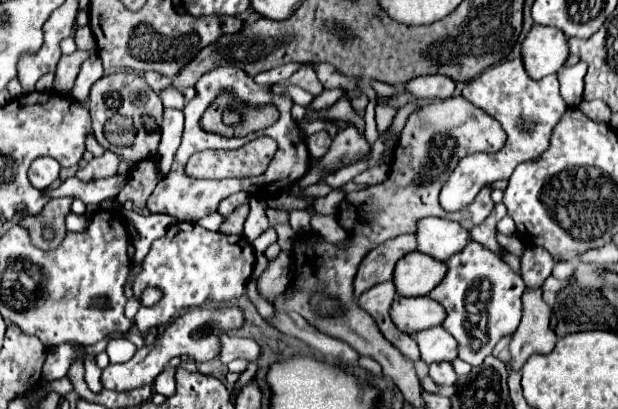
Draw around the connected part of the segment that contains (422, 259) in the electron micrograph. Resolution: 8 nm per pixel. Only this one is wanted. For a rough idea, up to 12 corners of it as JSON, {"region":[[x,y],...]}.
{"region":[[422,252],[394,266],[400,296],[426,296],[444,278],[444,262]]}

